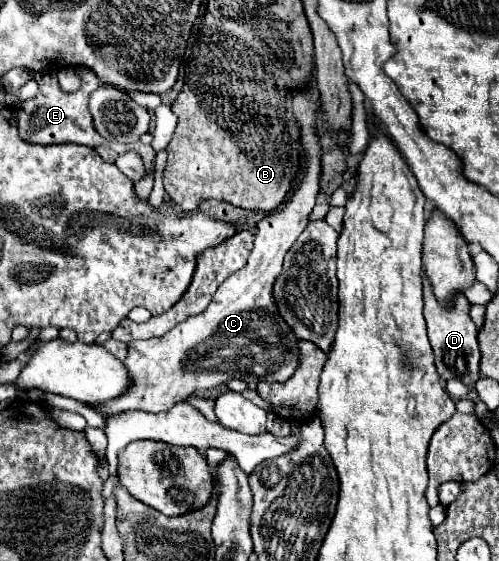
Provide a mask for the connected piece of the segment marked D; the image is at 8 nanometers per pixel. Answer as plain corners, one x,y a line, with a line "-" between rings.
423,279
423,299
425,299
425,321
427,321
427,335
435,353
435,367
437,373
443,381
449,379
457,379
463,381
465,385
475,385
481,379
481,371
479,371
479,363
481,363
481,349
479,349
479,329
475,327
475,323
469,317
469,307
471,303
465,299
465,295
457,295
455,297
455,307
451,311
439,307
435,295
431,293
431,285
427,283
427,279

